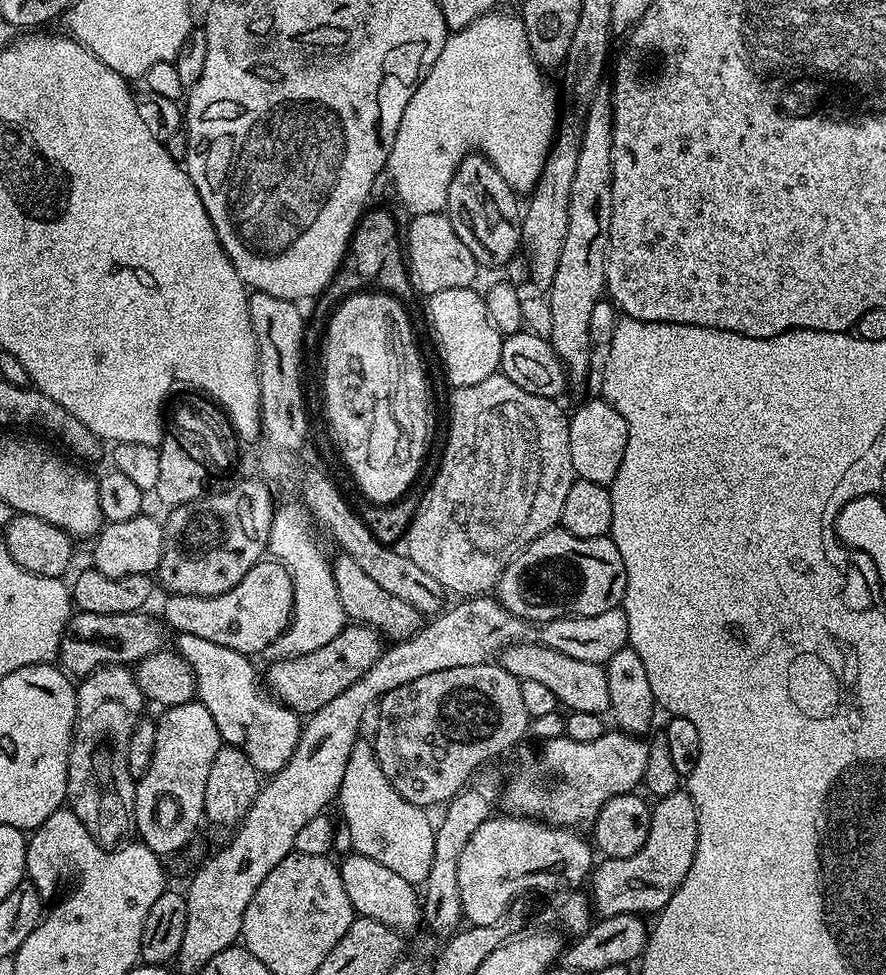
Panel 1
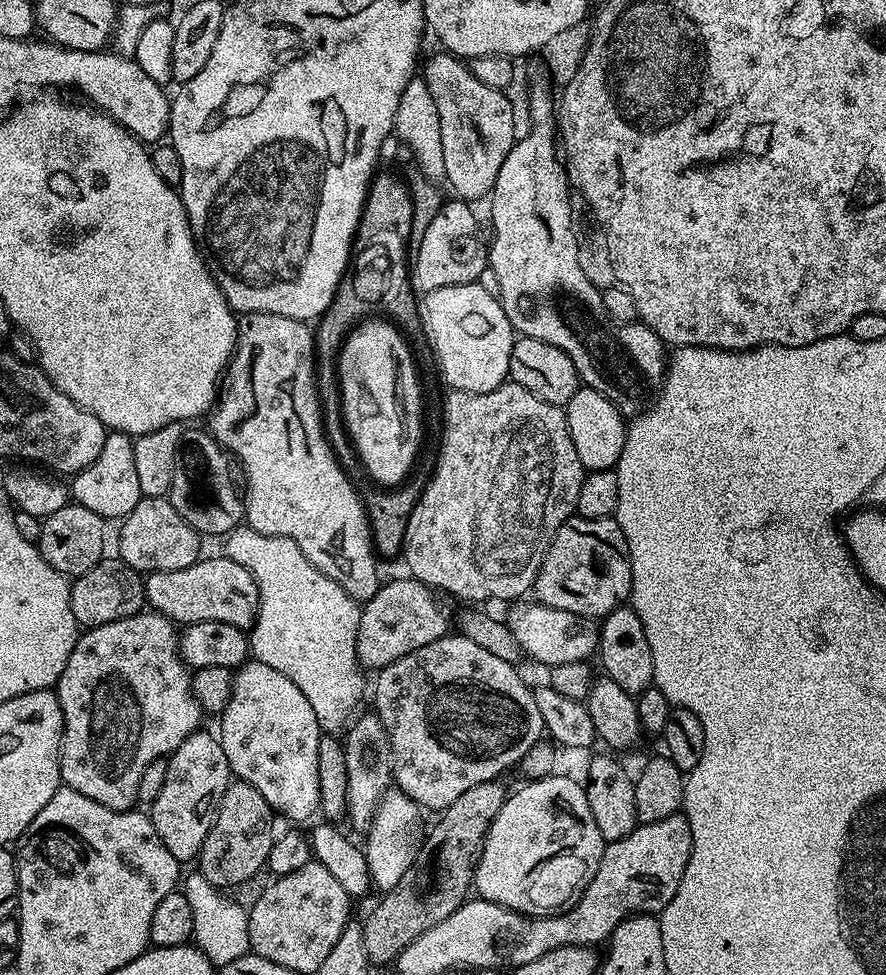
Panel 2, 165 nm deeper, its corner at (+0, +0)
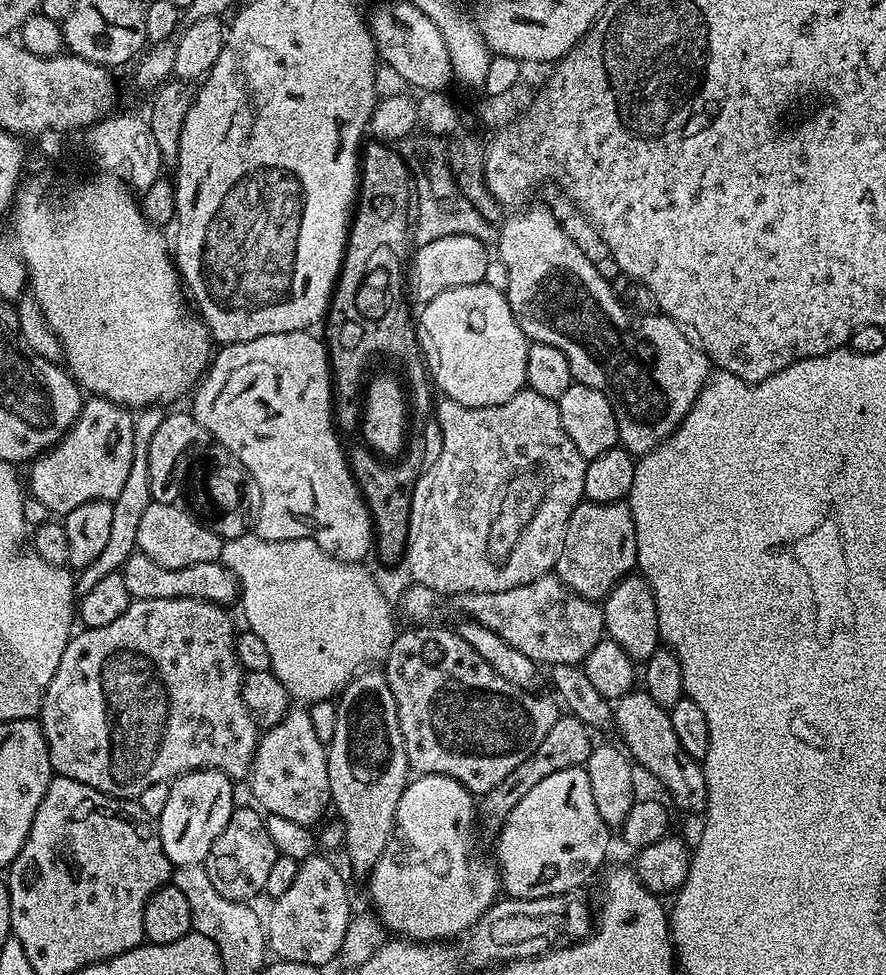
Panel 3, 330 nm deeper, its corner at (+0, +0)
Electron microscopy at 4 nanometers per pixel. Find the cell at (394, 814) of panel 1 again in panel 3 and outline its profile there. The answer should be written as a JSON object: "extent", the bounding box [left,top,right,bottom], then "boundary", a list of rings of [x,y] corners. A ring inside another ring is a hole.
{"extent":[220,534,398,702],"boundary":[[[245,534],[233,540],[224,541],[224,548],[220,551],[220,560],[235,574],[239,591],[242,593],[242,604],[244,600],[244,616],[248,619],[247,627],[254,634],[258,634],[258,638],[262,638],[262,642],[266,642],[266,650],[270,653],[272,663],[270,670],[278,678],[278,682],[282,682],[282,686],[288,688],[288,695],[293,701],[311,702],[339,697],[353,676],[365,666],[371,665],[368,664],[371,660],[382,662],[390,654],[390,646],[396,637],[398,625],[396,625],[395,618],[392,617],[392,608],[388,605],[383,590],[376,585],[375,578],[363,568],[365,566],[363,563],[335,560],[333,556],[322,551],[313,540],[264,540],[255,534]]]}

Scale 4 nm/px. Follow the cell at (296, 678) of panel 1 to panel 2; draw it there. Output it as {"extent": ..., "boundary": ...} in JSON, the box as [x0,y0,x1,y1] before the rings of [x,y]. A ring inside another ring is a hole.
{"extent":[356,578,449,670],"boundary":[[[411,578],[381,583],[374,598],[362,604],[356,631],[356,658],[361,665],[371,670],[385,668],[390,662],[449,635],[448,616],[436,601],[436,596],[437,593],[428,585]]]}

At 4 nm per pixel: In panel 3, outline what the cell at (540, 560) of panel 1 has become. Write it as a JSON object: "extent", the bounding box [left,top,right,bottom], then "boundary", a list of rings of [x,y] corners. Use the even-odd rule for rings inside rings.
{"extent":[555,502,636,601],"boundary":[[[582,502],[570,514],[555,575],[570,590],[587,600],[603,601],[608,591],[636,568],[636,531],[627,503]]]}

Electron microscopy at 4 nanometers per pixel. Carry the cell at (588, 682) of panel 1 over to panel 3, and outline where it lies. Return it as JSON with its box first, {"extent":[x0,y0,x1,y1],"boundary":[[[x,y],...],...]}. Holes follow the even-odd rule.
{"extent":[612,690,708,813],"boundary":[[[643,690],[627,692],[621,700],[615,701],[612,718],[615,731],[620,731],[623,747],[629,757],[637,765],[640,764],[672,795],[671,803],[684,812],[703,813],[708,803],[706,794],[706,778],[701,761],[690,758],[686,750],[682,750],[682,742],[674,734],[674,725],[668,717],[669,709],[658,706],[654,698]]]}

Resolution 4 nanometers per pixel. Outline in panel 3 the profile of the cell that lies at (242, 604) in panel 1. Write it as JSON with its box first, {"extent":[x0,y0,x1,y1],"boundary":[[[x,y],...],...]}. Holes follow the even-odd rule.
{"extent":[122,550,238,606],"boundary":[[[139,550],[133,552],[132,557],[125,562],[122,575],[126,582],[126,590],[133,600],[146,598],[195,598],[206,600],[209,604],[232,606],[238,600],[238,581],[223,562],[202,562],[185,568],[167,568],[158,566],[146,554]]]}

